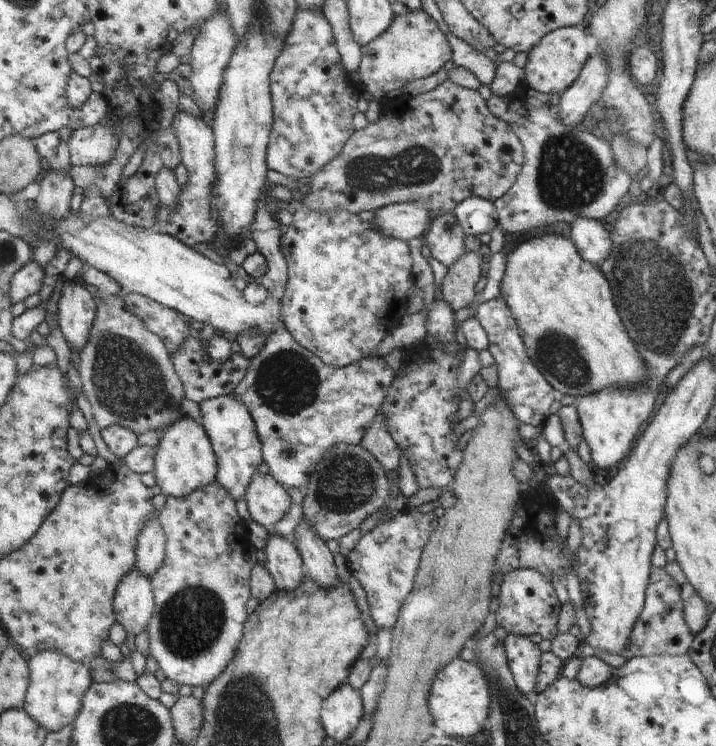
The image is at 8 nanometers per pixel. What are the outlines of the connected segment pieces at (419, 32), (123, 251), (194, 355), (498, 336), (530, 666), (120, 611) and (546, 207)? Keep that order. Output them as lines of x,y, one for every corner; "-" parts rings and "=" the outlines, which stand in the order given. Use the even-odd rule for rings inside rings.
425,10
396,15
393,22
369,44
362,46
362,63
360,64
360,87
369,92
379,102
393,90
405,90
413,80
427,78
439,72
449,60
454,61
454,53
449,40
=
263,194
260,198
259,208
256,212
255,223
252,224
251,236
257,249
268,260
268,273
265,276
252,277
242,265
219,264
209,257
201,254
197,249
191,248
184,242
167,233
161,233
148,228
128,225
117,220
112,214
106,217
92,217
83,211
69,211
69,214
58,223
54,224
56,243
60,248
66,248
72,256
77,256
83,264
90,264
101,272
109,274
119,281
123,293
139,293
140,295
156,300
165,306
178,310
187,317
187,320
198,320
203,324
210,324
216,332
221,334
241,335
245,331
261,331
269,336
283,324
283,304
288,280
288,260
285,260
282,246
280,245
283,236
281,222
268,207
267,196
-
249,286
263,286
267,296
260,303
251,304
245,298
245,290
=
195,332
184,340
183,347
172,356
172,359
174,360
176,371
183,381
186,398
196,402
198,405
219,395
233,394
237,385
246,377
251,362
242,352
234,352
226,363
213,360
=
503,298
480,302
475,309
475,318
483,325
490,338
488,350
494,357
498,370
498,388
503,393
508,407
523,423
541,428
545,418
549,415
549,406
557,396
554,388
551,388
539,372
537,366
527,354
526,344
520,335
520,328
513,316
508,302
=
508,633
504,640
506,655
518,687
529,697
536,694
540,654
531,638
=
136,568
121,579
114,603
117,621
129,635
148,631
156,612
152,580
=
526,83
519,84
509,98
507,122
524,144
526,159
513,188
494,202
503,231
528,236
529,230
537,230
553,222
565,222
569,225
581,217
601,221
615,206
627,201
631,176
614,163
610,141
599,135
591,118
586,116
573,126
564,125
558,110
559,94
539,93

